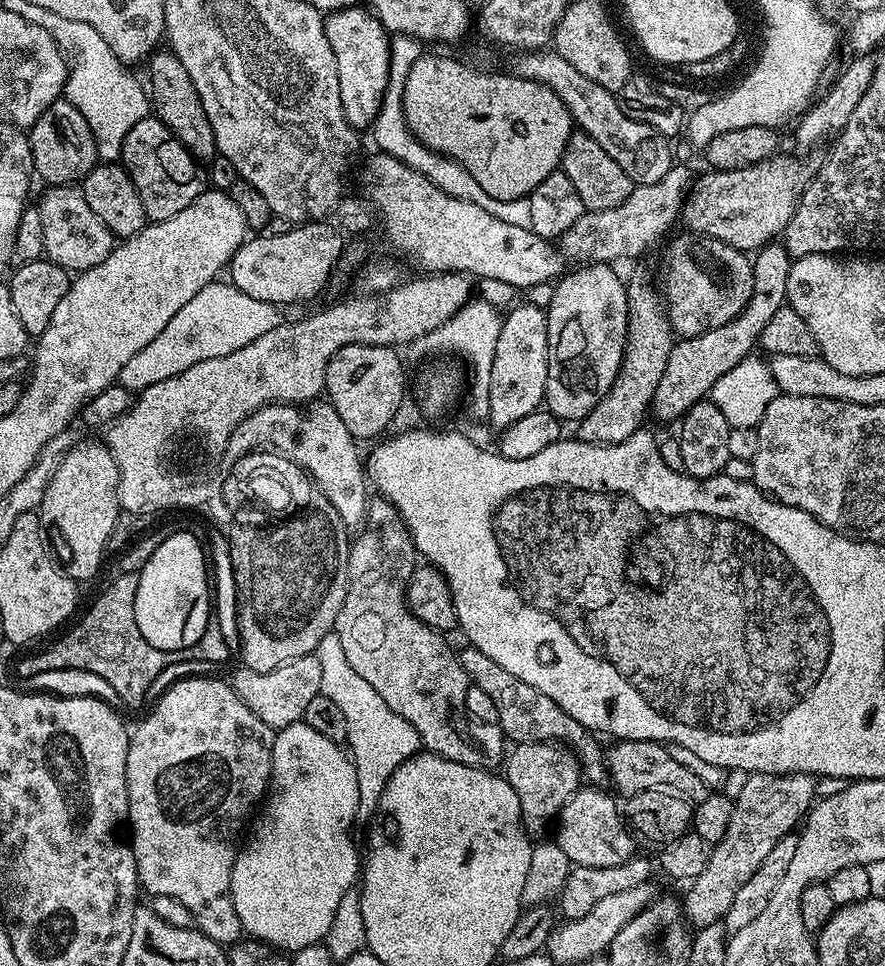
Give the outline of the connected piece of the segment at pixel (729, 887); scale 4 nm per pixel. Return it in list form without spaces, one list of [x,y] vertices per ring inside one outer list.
[[[754,772],[745,780],[748,781],[741,786],[740,793],[735,793],[734,814],[722,842],[713,844],[706,870],[687,885],[688,893],[682,896],[685,921],[696,928],[723,921],[734,906],[738,890],[754,878],[758,866],[762,866],[763,860],[774,846],[778,846],[780,839],[803,821],[818,796],[817,781],[806,772],[785,776]]]

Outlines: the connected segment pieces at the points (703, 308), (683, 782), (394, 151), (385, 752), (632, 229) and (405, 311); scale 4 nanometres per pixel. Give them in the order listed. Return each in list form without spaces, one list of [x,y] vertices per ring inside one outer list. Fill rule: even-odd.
[[[683,234],[677,240],[672,240],[668,244],[668,249],[664,252],[664,288],[662,284],[662,303],[666,309],[668,323],[672,326],[672,331],[677,337],[697,336],[702,334],[708,328],[717,328],[726,322],[733,320],[743,308],[748,305],[748,299],[752,296],[752,260],[743,252],[739,252],[736,248],[730,247],[726,242],[715,240],[709,236],[699,234]]]
[[[616,740],[613,743],[613,748],[610,747],[607,749],[606,752],[606,763],[608,765],[608,779],[610,781],[611,787],[616,787],[615,795],[620,798],[627,798],[633,796],[634,794],[642,794],[646,790],[658,790],[659,792],[673,792],[676,796],[682,797],[684,800],[691,802],[693,805],[697,804],[698,802],[702,802],[702,798],[706,798],[709,794],[709,787],[706,782],[702,782],[701,778],[698,778],[698,775],[694,774],[693,771],[686,769],[685,766],[682,766],[679,762],[674,762],[673,755],[668,753],[667,747],[661,741],[658,740]]]
[[[399,34],[393,35],[391,41],[392,57],[390,58],[388,88],[384,91],[382,106],[378,110],[370,129],[370,135],[376,139],[376,144],[380,147],[377,149],[383,155],[393,156],[402,162],[406,162],[406,166],[410,166],[414,170],[421,172],[426,178],[430,178],[430,182],[434,182],[434,186],[438,186],[446,194],[450,194],[459,200],[474,202],[478,206],[482,206],[482,210],[494,214],[494,218],[502,218],[502,222],[514,222],[514,226],[530,228],[530,202],[527,198],[503,200],[502,198],[493,198],[491,194],[486,194],[486,190],[482,190],[482,186],[478,186],[478,182],[474,179],[474,174],[470,174],[470,170],[466,170],[466,166],[462,166],[458,161],[449,158],[449,156],[442,156],[439,152],[431,152],[409,130],[406,114],[404,113],[404,87],[406,86],[406,78],[410,74],[410,66],[414,66],[414,62],[418,62],[418,58],[422,55],[422,44],[413,36]]]
[[[331,632],[322,638],[314,654],[322,671],[320,695],[336,703],[338,710],[345,715],[348,734],[346,742],[358,781],[359,802],[356,815],[359,821],[366,822],[379,808],[382,790],[393,776],[394,770],[421,751],[420,735],[410,722],[390,710],[370,682],[355,673],[336,633]]]
[[[680,162],[673,163],[670,170],[666,170],[666,174],[662,174],[662,178],[658,178],[658,182],[650,182],[649,184],[638,184],[633,187],[630,198],[626,198],[626,202],[618,202],[618,206],[610,206],[610,210],[598,210],[597,212],[584,211],[582,218],[578,218],[578,222],[574,222],[574,226],[570,226],[570,230],[566,230],[564,234],[558,237],[558,247],[565,257],[572,262],[616,262],[612,260],[628,260],[631,256],[640,256],[672,223],[681,219],[684,211],[684,202],[688,194],[688,189],[692,187],[694,183],[694,172],[691,172],[686,165],[680,164]]]
[[[438,272],[435,274],[420,274],[417,280],[408,280],[398,282],[393,288],[387,288],[384,292],[375,294],[364,294],[361,300],[346,300],[342,304],[332,304],[329,308],[324,308],[321,312],[316,312],[313,316],[308,316],[305,320],[296,320],[293,324],[281,322],[274,330],[266,330],[266,334],[262,334],[262,338],[254,338],[254,342],[250,342],[246,346],[242,346],[242,350],[234,350],[234,354],[226,354],[222,358],[206,358],[206,362],[198,362],[194,366],[190,366],[190,370],[182,370],[182,374],[174,374],[174,378],[162,378],[162,382],[154,382],[154,386],[145,388],[133,399],[131,408],[127,412],[122,413],[119,418],[113,420],[107,425],[106,443],[109,450],[112,451],[114,462],[118,466],[118,474],[120,481],[116,489],[118,490],[118,498],[120,499],[120,507],[125,512],[137,512],[138,514],[146,514],[147,512],[159,514],[167,508],[196,508],[207,505],[208,500],[217,495],[220,489],[220,468],[222,469],[222,461],[224,459],[224,447],[230,442],[230,434],[234,434],[234,430],[241,424],[251,412],[257,412],[264,404],[298,404],[305,405],[315,401],[317,397],[324,392],[324,379],[326,378],[326,366],[330,362],[330,358],[334,358],[334,354],[338,354],[338,350],[342,350],[342,346],[350,346],[351,344],[369,344],[370,346],[393,346],[411,345],[413,340],[422,338],[428,332],[436,327],[442,326],[454,314],[458,314],[464,306],[473,299],[472,284],[473,277],[463,272]]]

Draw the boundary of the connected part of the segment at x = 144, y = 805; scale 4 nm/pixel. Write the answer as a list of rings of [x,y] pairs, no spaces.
[[[199,675],[169,683],[152,713],[131,729],[126,754],[126,824],[132,827],[130,847],[139,887],[143,891],[145,888],[149,897],[165,896],[182,902],[199,931],[222,946],[231,946],[242,936],[232,897],[232,871],[241,839],[240,827],[248,815],[253,815],[252,807],[259,805],[269,791],[274,732],[262,718],[250,714],[231,683],[223,684],[218,679]]]

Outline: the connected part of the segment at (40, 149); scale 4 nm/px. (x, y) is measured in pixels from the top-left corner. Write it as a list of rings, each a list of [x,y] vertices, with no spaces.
[[[59,99],[44,111],[34,122],[27,133],[32,147],[32,167],[35,175],[45,181],[45,185],[75,184],[79,185],[90,170],[96,167],[98,157],[94,146],[94,134],[90,134],[90,126],[86,126],[86,118],[78,114],[78,110],[69,100]]]

